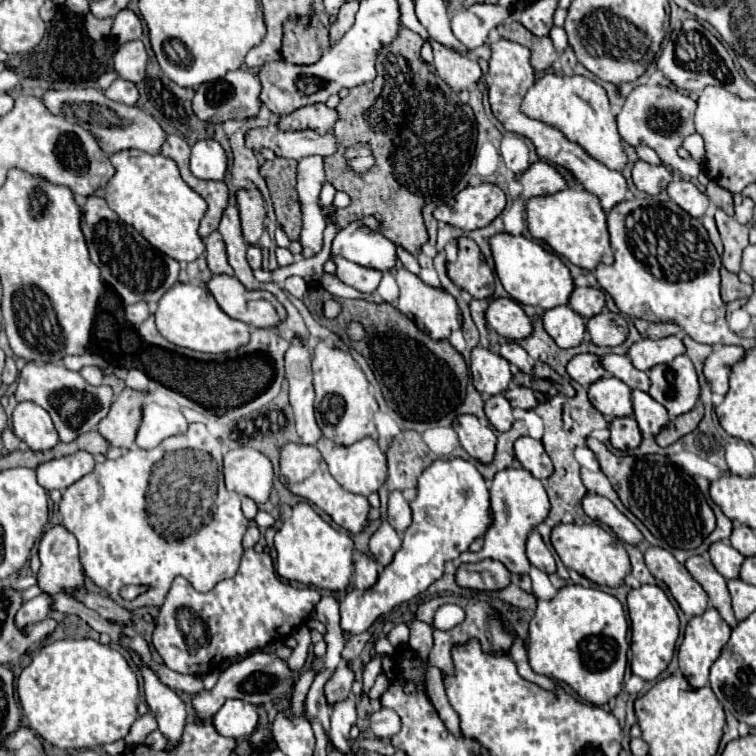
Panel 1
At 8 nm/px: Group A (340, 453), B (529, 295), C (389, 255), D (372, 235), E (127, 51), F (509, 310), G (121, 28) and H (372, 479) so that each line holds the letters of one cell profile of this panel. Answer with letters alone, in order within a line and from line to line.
A H
B
C D
E
F
G

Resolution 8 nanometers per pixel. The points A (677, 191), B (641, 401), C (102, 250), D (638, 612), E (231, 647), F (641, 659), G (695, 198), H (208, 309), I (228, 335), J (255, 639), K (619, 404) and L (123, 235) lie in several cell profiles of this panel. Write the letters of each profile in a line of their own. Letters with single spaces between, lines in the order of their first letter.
A G
B
C L
D F
E J
H I
K

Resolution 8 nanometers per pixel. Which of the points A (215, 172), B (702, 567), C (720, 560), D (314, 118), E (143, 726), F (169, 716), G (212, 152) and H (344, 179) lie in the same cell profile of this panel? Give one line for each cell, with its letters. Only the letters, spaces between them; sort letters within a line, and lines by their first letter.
A G
B
C
D
E
F
H

